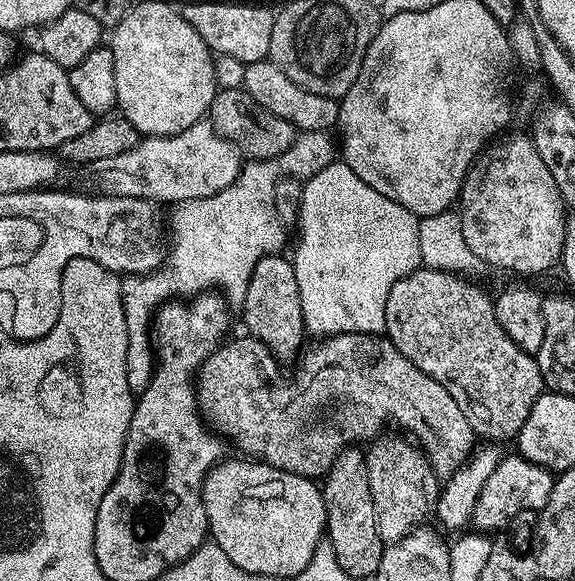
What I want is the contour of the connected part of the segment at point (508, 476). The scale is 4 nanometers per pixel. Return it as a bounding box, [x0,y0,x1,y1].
[470,453,556,533]

